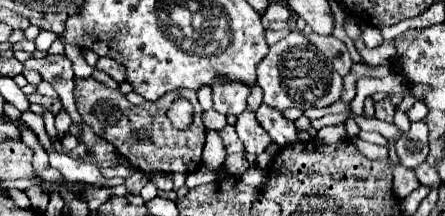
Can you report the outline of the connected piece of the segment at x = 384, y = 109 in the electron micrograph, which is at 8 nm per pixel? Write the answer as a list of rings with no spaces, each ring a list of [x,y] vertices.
[[[382,100],[382,102],[376,102],[376,118],[378,120],[384,120],[384,122],[394,122],[394,106],[390,104],[390,100]]]

